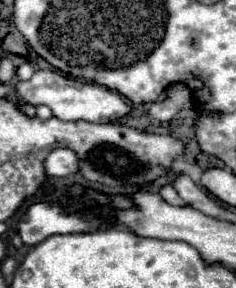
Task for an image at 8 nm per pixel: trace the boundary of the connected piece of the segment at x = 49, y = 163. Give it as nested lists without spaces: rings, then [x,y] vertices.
[[[53,149],[45,157],[45,173],[49,177],[67,177],[75,175],[79,171],[77,167],[77,155],[71,149]]]

